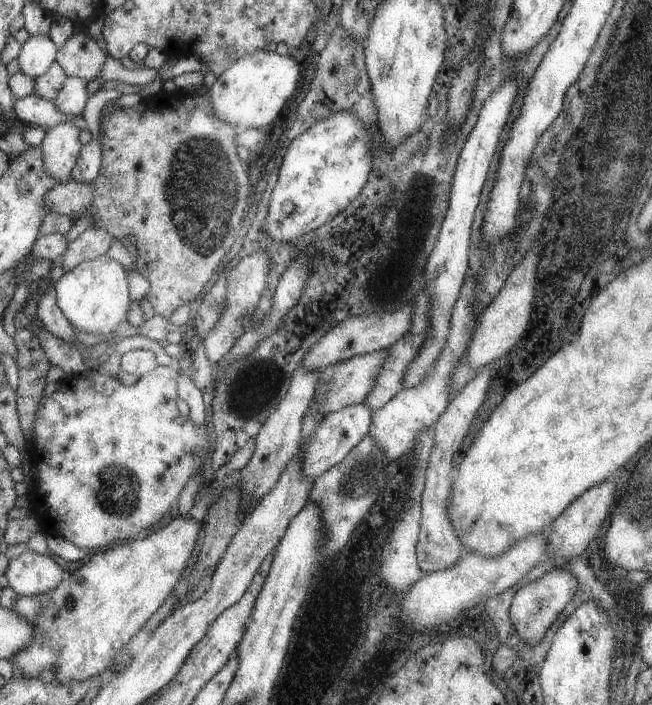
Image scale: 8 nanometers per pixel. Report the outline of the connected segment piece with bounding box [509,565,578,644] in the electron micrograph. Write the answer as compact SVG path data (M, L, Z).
M557 565L556 570L546 572L542 578L528 582L516 592L509 609L510 620L514 622L514 626L516 626L516 630L520 632L522 638L536 644L538 640L544 638L560 612L575 597L576 590L578 590L576 576L572 572L568 572L568 570L560 570Z

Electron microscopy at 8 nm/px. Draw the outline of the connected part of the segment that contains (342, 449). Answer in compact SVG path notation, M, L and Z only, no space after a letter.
M364 403L346 406L338 412L325 415L320 428L314 432L314 436L304 446L304 456L302 456L304 476L308 476L312 482L315 482L318 476L322 476L326 470L340 464L348 452L368 434L370 426L372 426L372 411L366 408Z

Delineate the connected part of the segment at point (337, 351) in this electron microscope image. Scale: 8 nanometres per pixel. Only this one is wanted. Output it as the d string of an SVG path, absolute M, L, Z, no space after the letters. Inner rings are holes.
M410 300L394 312L363 314L362 316L346 318L344 322L340 322L340 326L334 326L328 334L324 334L324 338L319 340L302 358L304 368L306 370L320 370L349 358L354 358L354 356L390 348L394 342L398 342L410 330L414 302L415 300Z

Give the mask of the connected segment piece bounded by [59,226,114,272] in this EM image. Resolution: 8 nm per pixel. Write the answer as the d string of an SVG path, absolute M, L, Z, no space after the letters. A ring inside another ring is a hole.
M92 226L83 228L73 241L69 241L68 250L59 258L62 268L68 272L86 259L105 255L112 246L112 242L114 242L114 236L104 228Z

